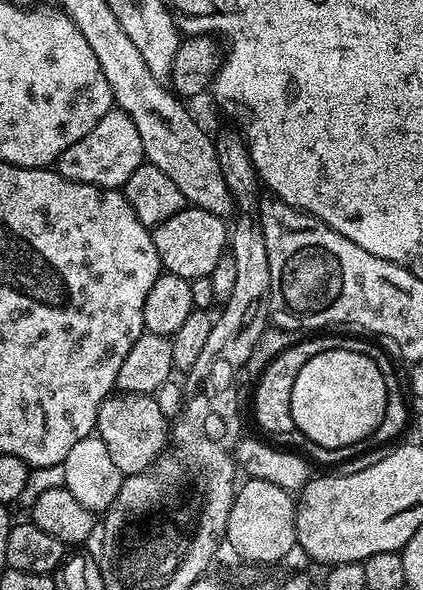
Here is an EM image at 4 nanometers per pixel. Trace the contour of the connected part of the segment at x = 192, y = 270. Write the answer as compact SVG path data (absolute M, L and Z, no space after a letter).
M187 206L179 214L171 214L167 222L152 229L155 250L159 250L161 267L184 280L194 280L212 274L226 255L230 229L222 217L196 206Z

